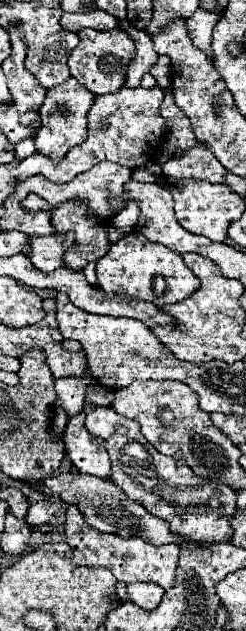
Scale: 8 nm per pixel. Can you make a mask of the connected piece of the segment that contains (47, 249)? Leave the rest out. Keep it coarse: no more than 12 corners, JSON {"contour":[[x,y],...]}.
{"contour":[[31,236],[29,260],[41,272],[63,266],[75,244],[65,236]]}

